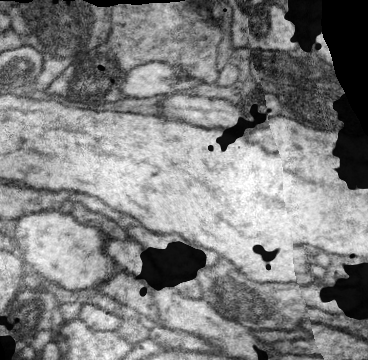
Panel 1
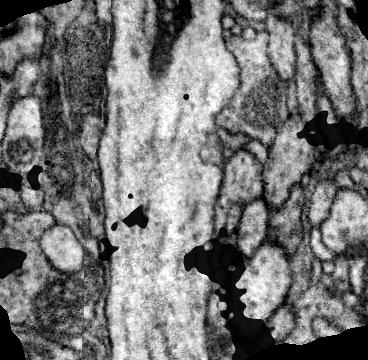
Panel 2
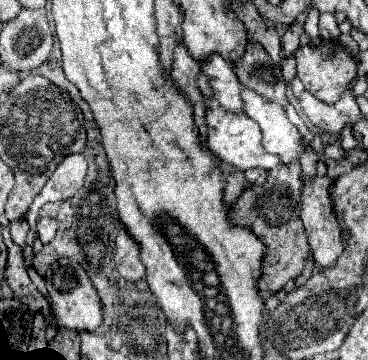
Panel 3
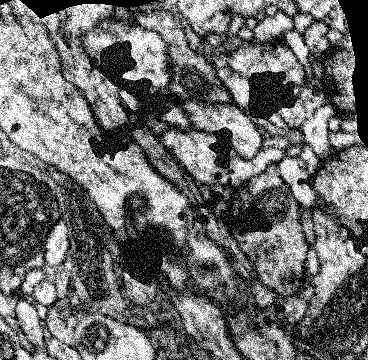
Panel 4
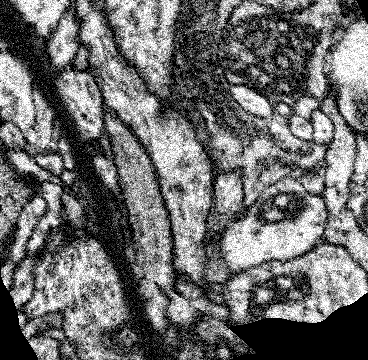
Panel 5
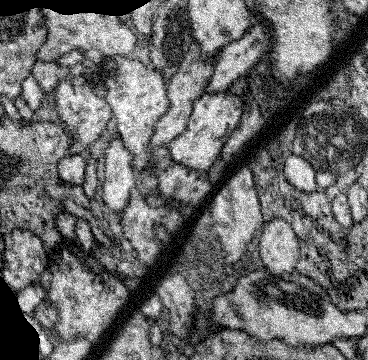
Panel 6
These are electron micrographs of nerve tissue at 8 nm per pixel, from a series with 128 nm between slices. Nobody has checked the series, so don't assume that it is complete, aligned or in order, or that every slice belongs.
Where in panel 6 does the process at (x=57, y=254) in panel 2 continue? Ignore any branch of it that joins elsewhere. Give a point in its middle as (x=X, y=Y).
(x=299, y=173)

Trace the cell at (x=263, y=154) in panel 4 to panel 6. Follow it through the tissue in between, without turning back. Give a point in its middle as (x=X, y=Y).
(x=217, y=118)

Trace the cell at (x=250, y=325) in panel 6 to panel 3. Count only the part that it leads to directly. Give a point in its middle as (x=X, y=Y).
(x=76, y=305)

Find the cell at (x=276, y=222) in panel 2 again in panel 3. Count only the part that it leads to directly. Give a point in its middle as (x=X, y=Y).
(x=256, y=71)

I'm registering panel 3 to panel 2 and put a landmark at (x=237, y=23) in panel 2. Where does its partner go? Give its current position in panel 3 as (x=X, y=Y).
(x=287, y=297)

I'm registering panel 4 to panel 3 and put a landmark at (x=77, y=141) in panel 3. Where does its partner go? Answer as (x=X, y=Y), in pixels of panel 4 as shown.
(x=48, y=203)

